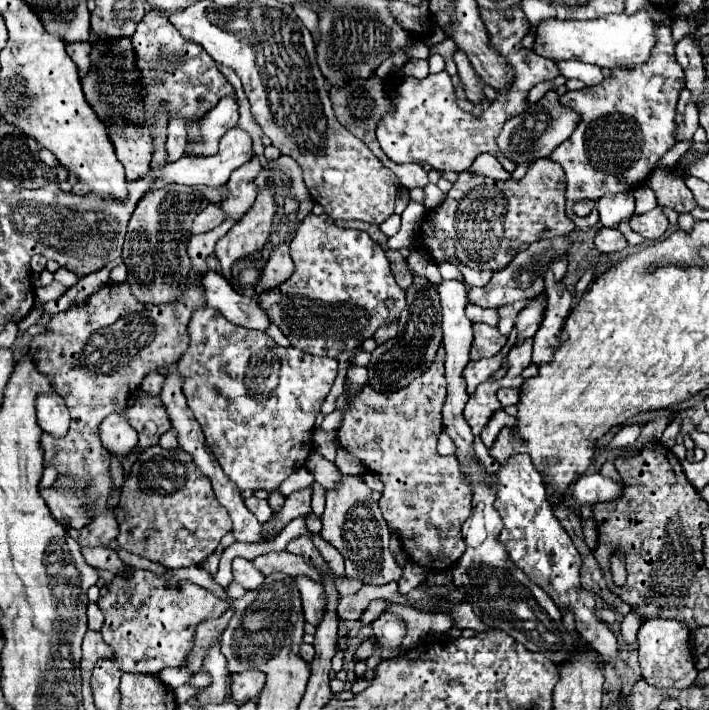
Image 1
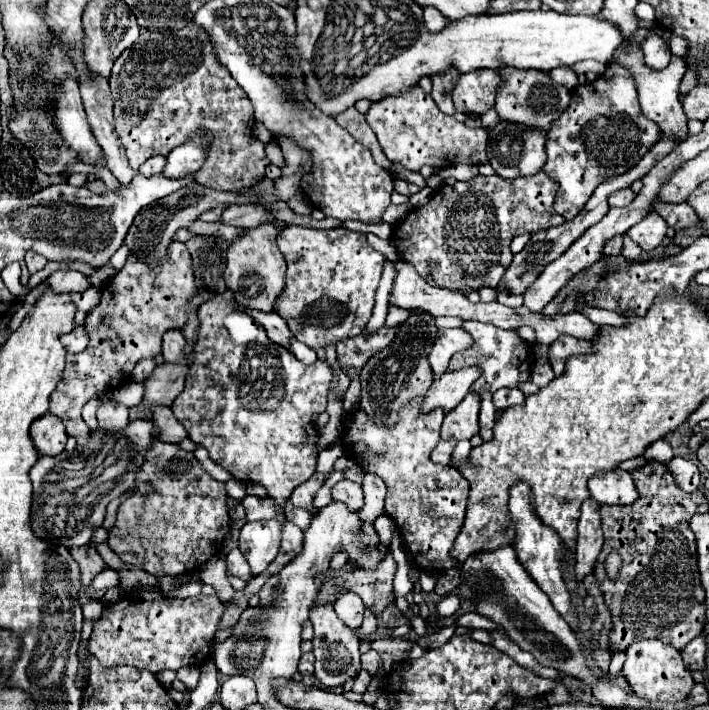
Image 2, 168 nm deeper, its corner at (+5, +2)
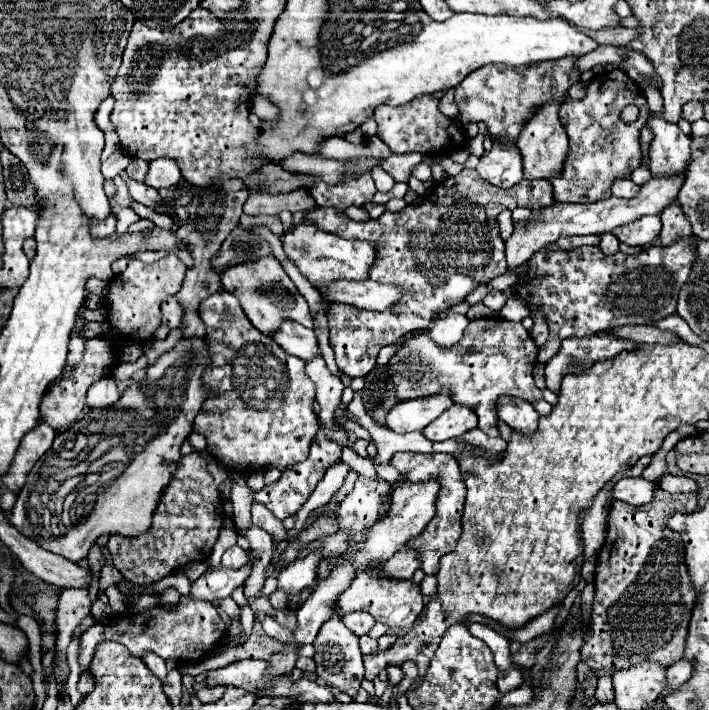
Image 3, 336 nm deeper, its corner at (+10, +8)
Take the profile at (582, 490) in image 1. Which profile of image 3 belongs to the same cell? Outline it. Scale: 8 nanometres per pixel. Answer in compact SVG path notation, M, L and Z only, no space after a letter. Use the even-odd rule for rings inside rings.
M622 478L612 486L612 496L616 500L640 506L652 500L652 490L656 488L654 482L648 482L644 478Z

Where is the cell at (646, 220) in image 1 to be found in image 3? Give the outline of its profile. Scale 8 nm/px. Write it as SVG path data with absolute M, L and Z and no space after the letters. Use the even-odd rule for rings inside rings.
M644 216L632 224L614 228L612 234L630 246L646 246L660 234L660 216Z

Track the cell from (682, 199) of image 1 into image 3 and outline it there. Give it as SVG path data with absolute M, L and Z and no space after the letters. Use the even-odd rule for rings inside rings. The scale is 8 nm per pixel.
M672 202L668 208L664 208L660 218L662 218L662 232L660 232L662 246L670 246L672 242L676 242L684 236L692 236L692 228L690 228L688 218L684 216L680 204Z

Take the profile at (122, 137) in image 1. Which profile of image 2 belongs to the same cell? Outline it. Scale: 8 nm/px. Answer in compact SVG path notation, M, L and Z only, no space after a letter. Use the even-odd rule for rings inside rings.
M189 22L175 32L151 32L141 28L137 42L117 58L109 84L115 98L115 132L127 150L127 160L133 170L139 170L139 166L151 156L167 156L175 146L185 144L195 132L209 132L213 134L213 140L203 142L207 158L205 166L195 174L195 182L215 190L241 190L251 188L265 178L269 158L265 156L265 144L253 136L253 104L221 62L217 62L209 34L197 24Z

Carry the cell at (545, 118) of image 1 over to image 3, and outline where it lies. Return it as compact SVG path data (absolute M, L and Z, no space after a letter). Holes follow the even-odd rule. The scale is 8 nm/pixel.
M492 138L492 150L480 156L480 164L476 166L478 174L490 184L510 188L524 178L522 154L516 144L498 144Z

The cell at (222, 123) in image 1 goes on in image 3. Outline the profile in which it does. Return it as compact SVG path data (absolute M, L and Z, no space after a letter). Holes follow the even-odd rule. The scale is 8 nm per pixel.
M158 158L158 160L150 162L150 168L148 168L144 182L148 182L148 186L158 190L158 188L166 188L166 186L176 184L180 178L182 178L182 174L180 174L180 166L176 160Z

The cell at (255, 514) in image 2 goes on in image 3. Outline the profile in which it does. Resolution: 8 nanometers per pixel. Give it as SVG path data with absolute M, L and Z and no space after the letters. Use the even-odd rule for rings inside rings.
M320 428L320 432L316 434L316 440L312 442L308 460L304 460L304 464L296 464L296 468L292 468L292 472L284 472L284 474L280 476L280 480L278 480L274 486L266 486L266 488L262 488L260 492L256 492L252 502L264 504L264 506L266 506L276 518L280 518L280 520L284 520L284 518L290 516L290 514L296 514L296 512L300 510L300 506L308 500L308 496L312 494L312 490L316 488L316 484L322 480L322 476L324 476L328 464L334 462L336 458L340 458L340 452L342 452L342 446L336 444L336 442L326 440L324 428Z

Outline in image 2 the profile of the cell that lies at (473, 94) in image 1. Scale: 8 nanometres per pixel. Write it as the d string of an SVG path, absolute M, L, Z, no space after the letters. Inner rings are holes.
M475 70L459 76L453 90L453 104L457 112L481 116L495 108L495 94L501 86L501 76L495 70Z

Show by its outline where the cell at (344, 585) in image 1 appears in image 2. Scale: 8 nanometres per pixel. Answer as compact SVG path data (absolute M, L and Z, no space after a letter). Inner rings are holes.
M391 554L381 560L381 566L377 570L353 570L345 574L347 590L361 596L365 606L379 616L389 604L395 602L393 594L393 576L395 576L397 564Z

